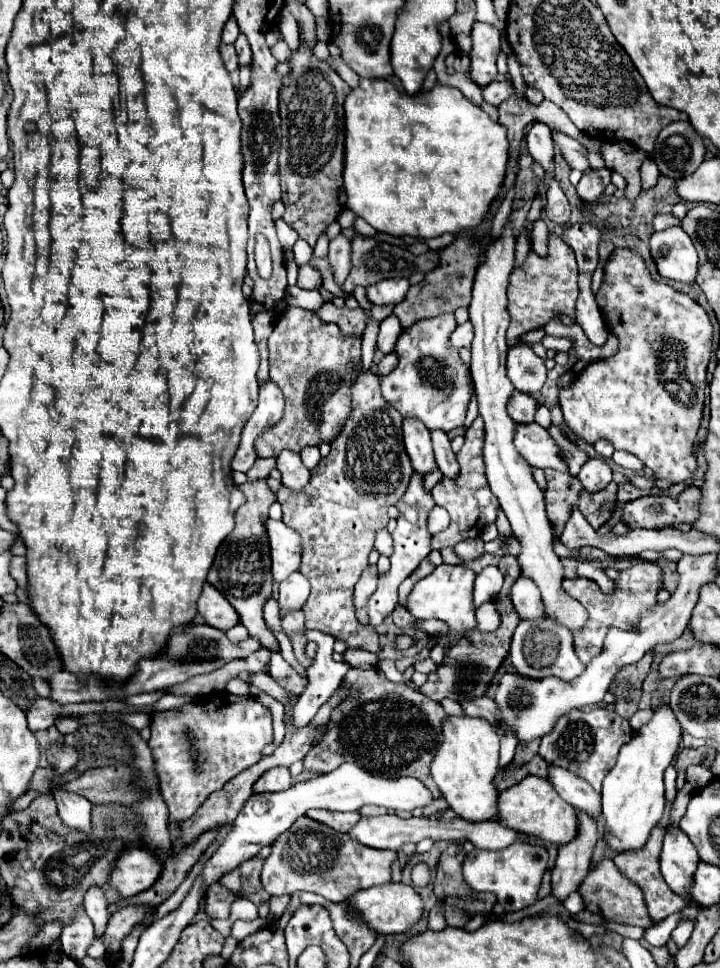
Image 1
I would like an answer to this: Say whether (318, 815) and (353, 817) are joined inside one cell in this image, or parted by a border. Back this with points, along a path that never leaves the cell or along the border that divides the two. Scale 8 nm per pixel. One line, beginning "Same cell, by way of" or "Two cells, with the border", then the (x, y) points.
Same cell, by way of (330, 821)

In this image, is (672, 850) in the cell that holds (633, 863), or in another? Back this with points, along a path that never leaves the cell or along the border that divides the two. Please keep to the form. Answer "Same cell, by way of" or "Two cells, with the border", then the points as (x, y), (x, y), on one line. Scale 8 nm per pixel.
Two cells, with the border (666, 826), (660, 854), (660, 870), (668, 886), (676, 894), (682, 896), (682, 898), (689, 899)

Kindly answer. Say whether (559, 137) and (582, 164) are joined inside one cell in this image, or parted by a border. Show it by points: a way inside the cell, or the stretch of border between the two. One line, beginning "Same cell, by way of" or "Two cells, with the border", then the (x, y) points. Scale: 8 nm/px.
Same cell, by way of (568, 151)

